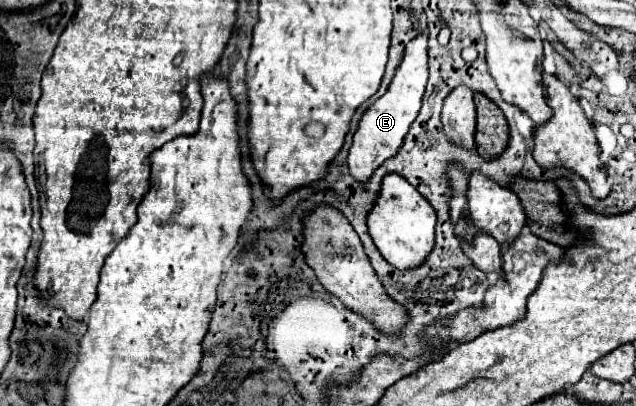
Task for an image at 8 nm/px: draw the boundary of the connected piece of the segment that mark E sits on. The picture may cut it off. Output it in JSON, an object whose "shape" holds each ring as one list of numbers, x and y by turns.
{"shape":[[418,34,414,40,408,42,408,46,404,50,404,58,402,58,400,66,396,68,394,78,388,86,388,92,384,96,380,96,362,114,358,130,354,132,354,142,352,142,350,154,348,154,348,168,350,168,352,176,356,176,356,180,368,180,368,176,372,176,372,172,384,160,392,158,398,152,400,142,404,140,410,124,414,122,414,118,420,112,420,102,424,96,426,80,428,80,428,34]]}

